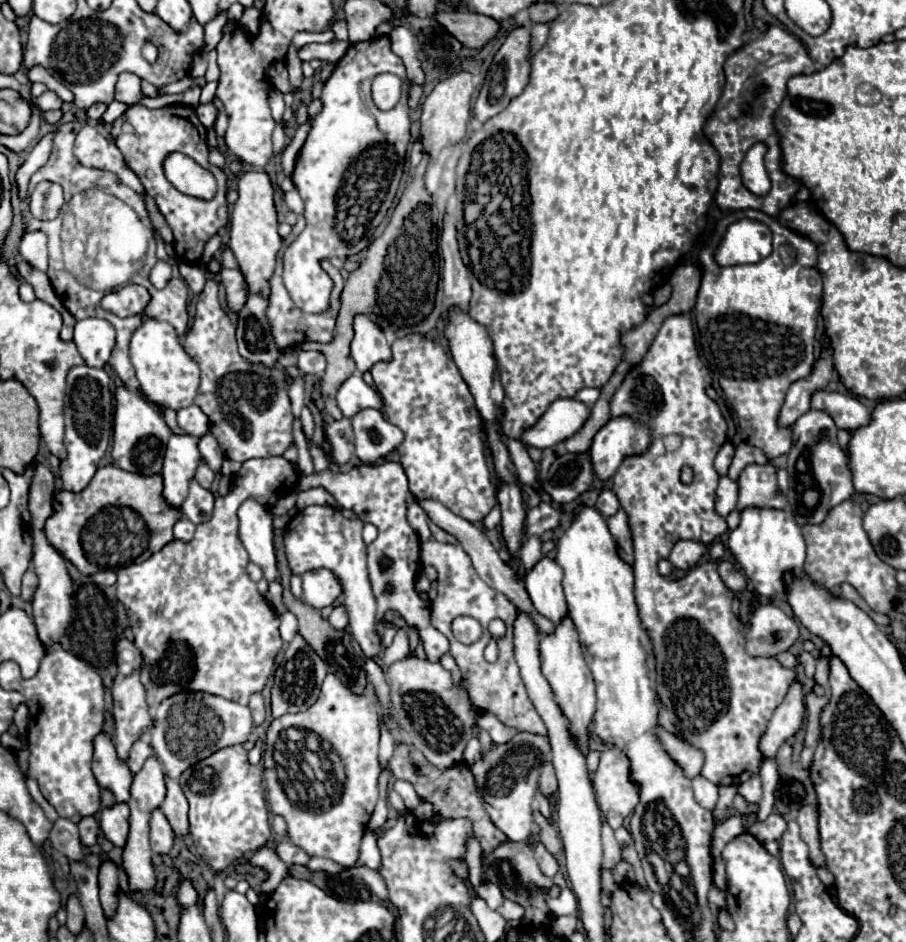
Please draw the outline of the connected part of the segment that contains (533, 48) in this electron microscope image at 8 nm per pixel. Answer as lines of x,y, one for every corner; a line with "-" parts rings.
532,23
530,25
530,57
542,49
542,45
546,43
546,37
548,37
548,23

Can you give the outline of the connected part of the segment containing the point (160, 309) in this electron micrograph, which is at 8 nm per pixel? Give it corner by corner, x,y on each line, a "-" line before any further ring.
154,245
148,249
148,255
146,255
146,263
144,267
140,269
138,277
130,279
129,283
138,283
138,285
144,285
150,295
152,295
152,301
150,305
146,307
146,315
152,317
152,319
160,319
160,321
166,321
170,323
178,337
182,337
188,329
188,309
186,309
186,303
188,303
188,287
184,283
184,279
172,279
164,289
156,289
150,279
148,279
148,273
150,269
154,267
156,263
156,253
154,253

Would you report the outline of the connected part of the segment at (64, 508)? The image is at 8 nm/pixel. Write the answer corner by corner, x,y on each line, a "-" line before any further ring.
116,465
100,467
92,477
92,483
84,491
80,493
62,491
54,497
56,513
46,521
46,537
84,575
114,567
126,567
130,563
142,563
152,553
164,549
164,545
174,541
174,533
172,533
174,523
182,519
182,511
166,503
162,489
164,489
162,475
142,477
136,473
122,471

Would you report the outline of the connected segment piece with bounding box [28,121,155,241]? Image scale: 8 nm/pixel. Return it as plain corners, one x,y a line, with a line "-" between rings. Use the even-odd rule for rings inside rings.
76,121
64,123
64,125
58,127
58,131
56,131
56,135
54,135
54,141
52,141
52,143
54,143
54,147
52,147
52,155
50,155
48,163
46,163
44,167
40,167
40,169
32,175
28,190
34,190
40,181
54,181
54,183
60,183
60,185
64,187
65,202
68,202
68,199
70,199
72,195
76,195
76,193
80,193
80,191
84,191
84,189
96,188
100,189
100,191
104,191
104,193
112,193
112,195
116,195
116,197
122,197
122,199
128,203
128,207
132,207
132,209
136,211
138,219
140,219
140,223
142,223
142,227
144,227
146,241
155,238
155,233
150,224
146,205
140,195
136,195
132,189
124,187
124,185
118,181
118,177
116,177
114,173
98,171
98,169
90,169
90,167
84,167
84,165
78,163
78,159
76,159
74,153
72,153
72,145
74,145
74,139
76,139
79,131
80,127
76,125

